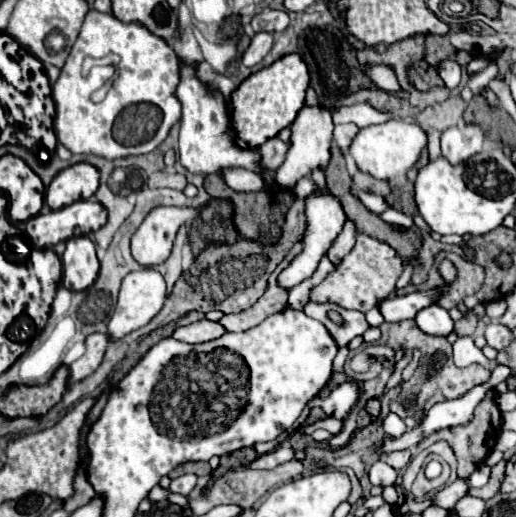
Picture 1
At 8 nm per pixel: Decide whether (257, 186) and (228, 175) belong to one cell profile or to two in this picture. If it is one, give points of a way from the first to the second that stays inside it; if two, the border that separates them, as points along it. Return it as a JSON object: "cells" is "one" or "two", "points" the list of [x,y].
{"cells":"one","points":[[243,181]]}

